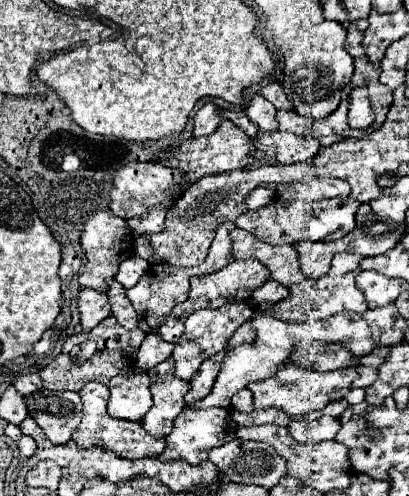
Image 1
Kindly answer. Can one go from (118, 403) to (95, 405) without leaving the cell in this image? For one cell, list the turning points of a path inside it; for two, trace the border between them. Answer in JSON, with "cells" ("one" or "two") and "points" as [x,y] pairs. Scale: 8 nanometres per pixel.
{"cells":"two","points":[[108,385],[110,390],[110,398],[107,402],[108,413],[113,418],[116,419],[140,422]]}

